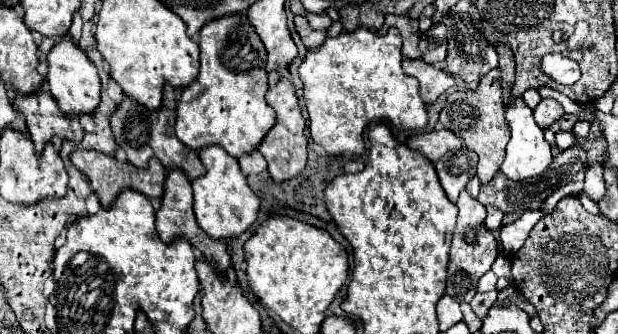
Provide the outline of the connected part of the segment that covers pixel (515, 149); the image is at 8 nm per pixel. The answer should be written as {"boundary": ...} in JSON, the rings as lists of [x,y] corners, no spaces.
{"boundary":[[[516,99],[510,107],[506,107],[506,117],[508,117],[512,137],[508,141],[506,159],[500,167],[500,171],[512,181],[524,181],[524,179],[538,177],[540,173],[544,173],[548,169],[548,165],[552,163],[554,157],[552,157],[552,147],[548,145],[548,141],[544,139],[542,129],[534,121],[534,111],[522,99]]]}

